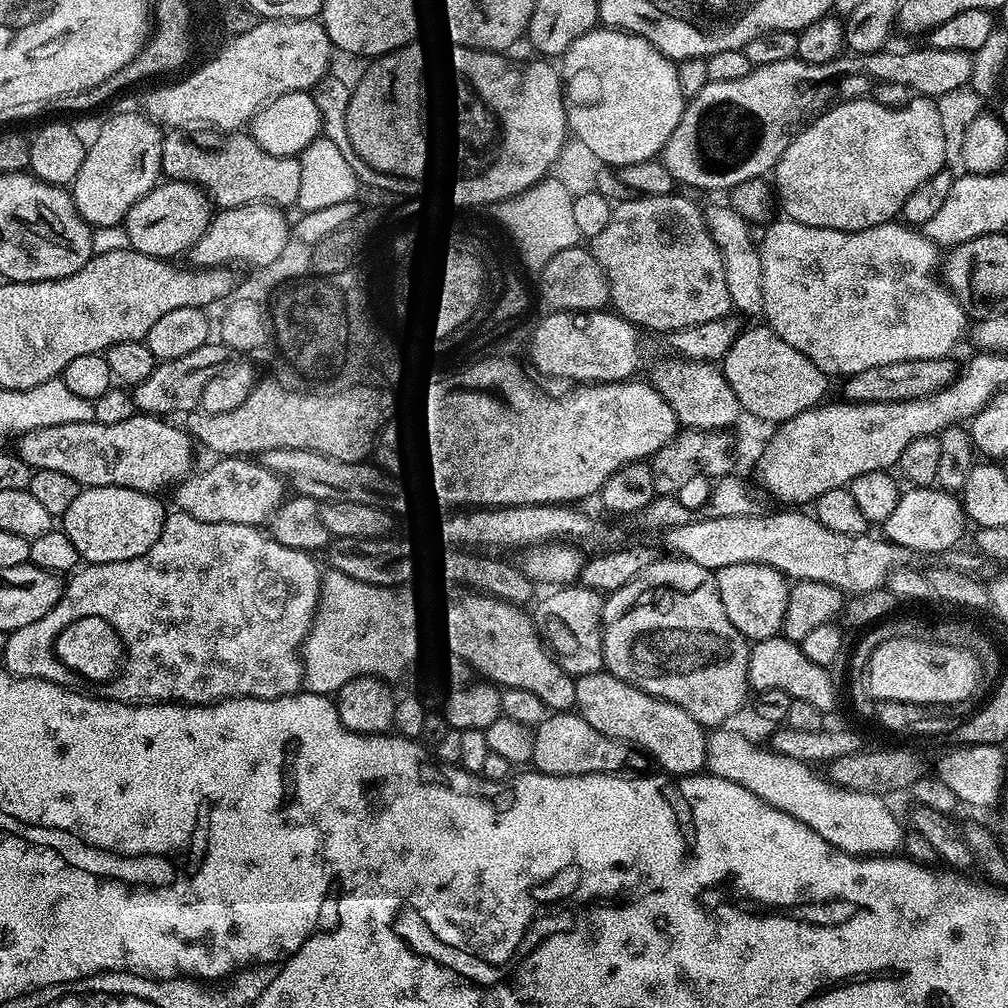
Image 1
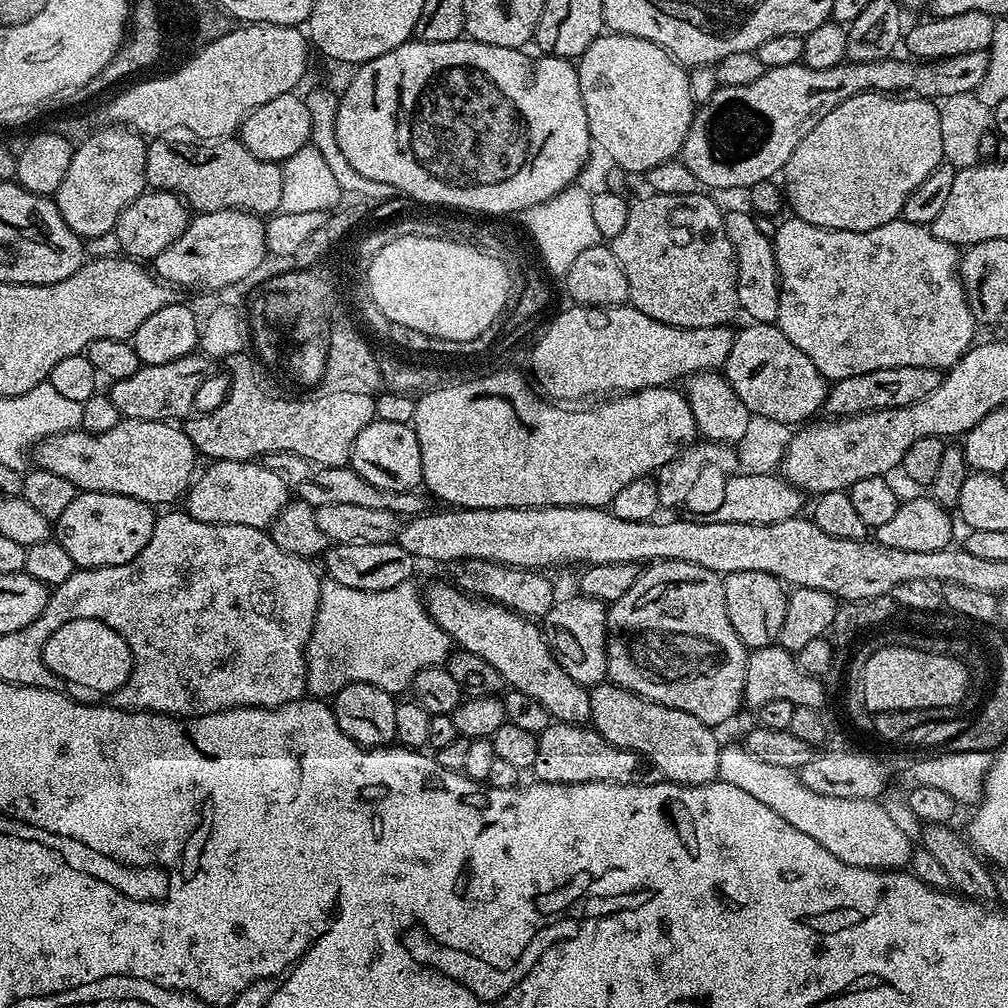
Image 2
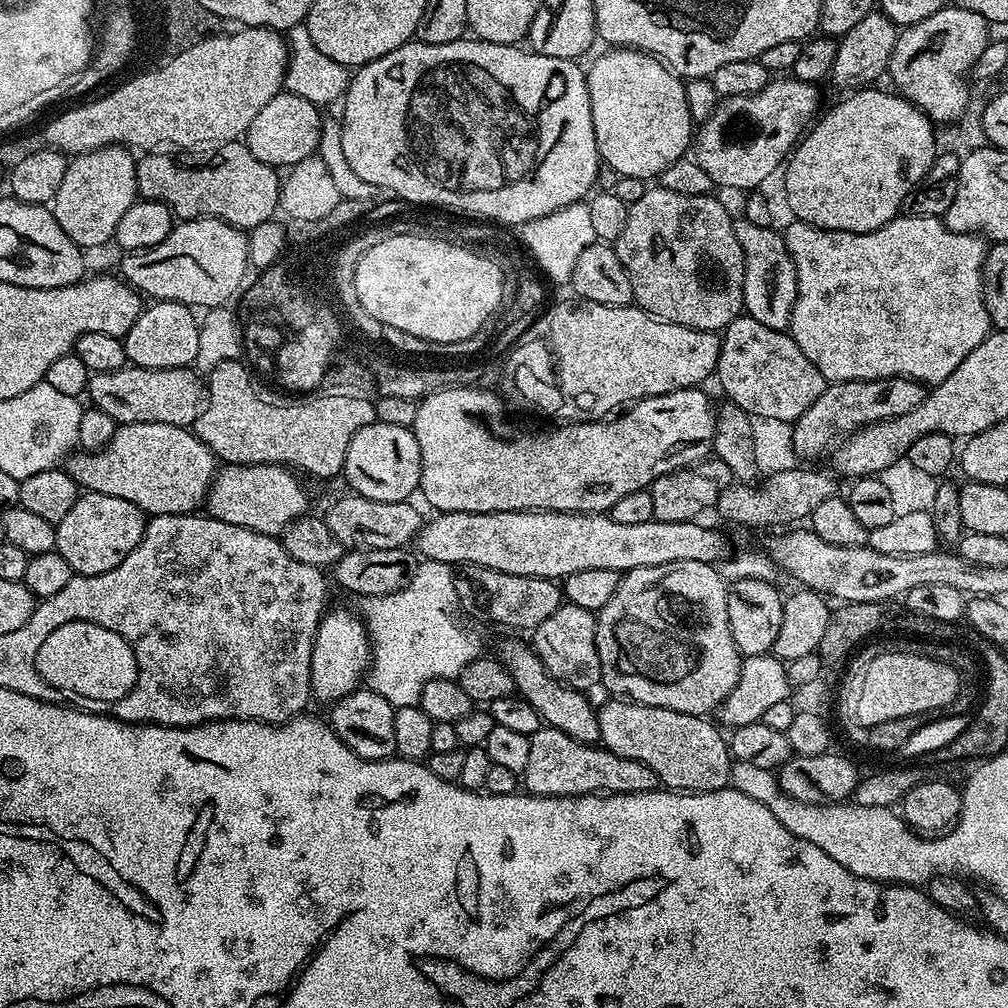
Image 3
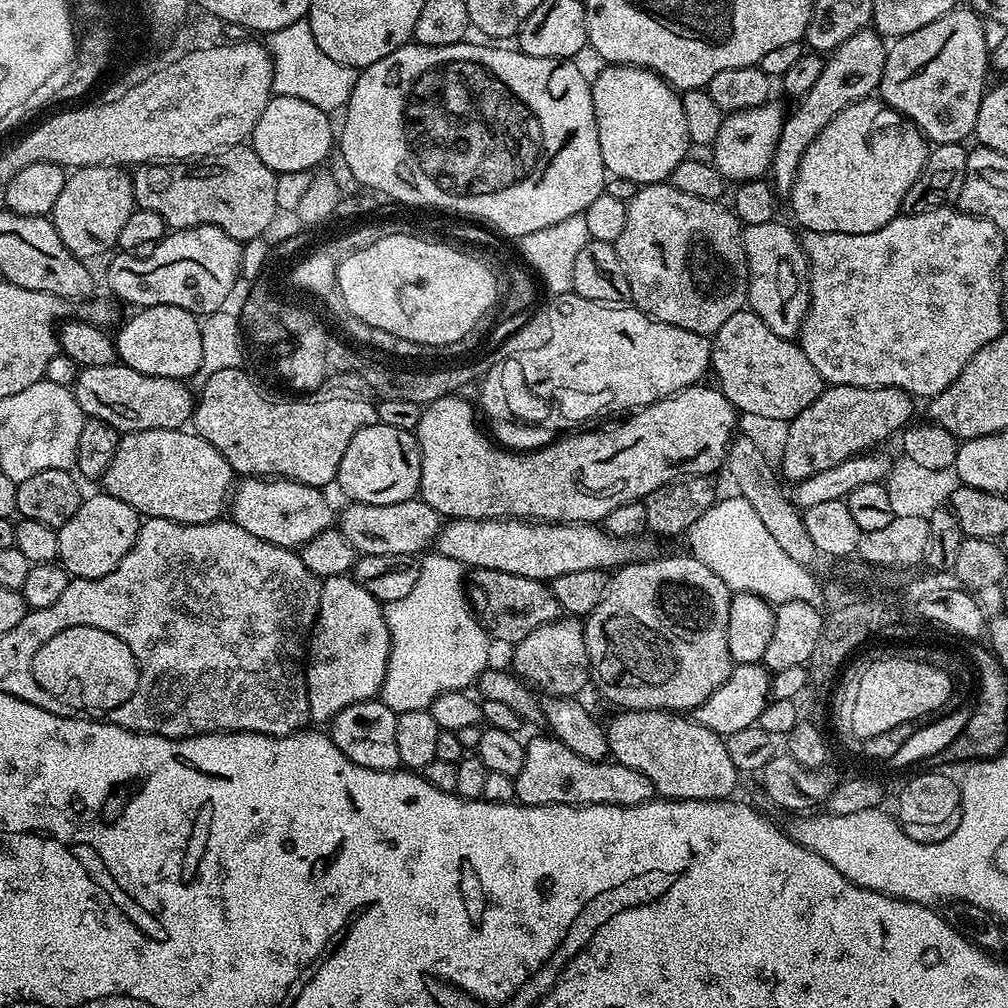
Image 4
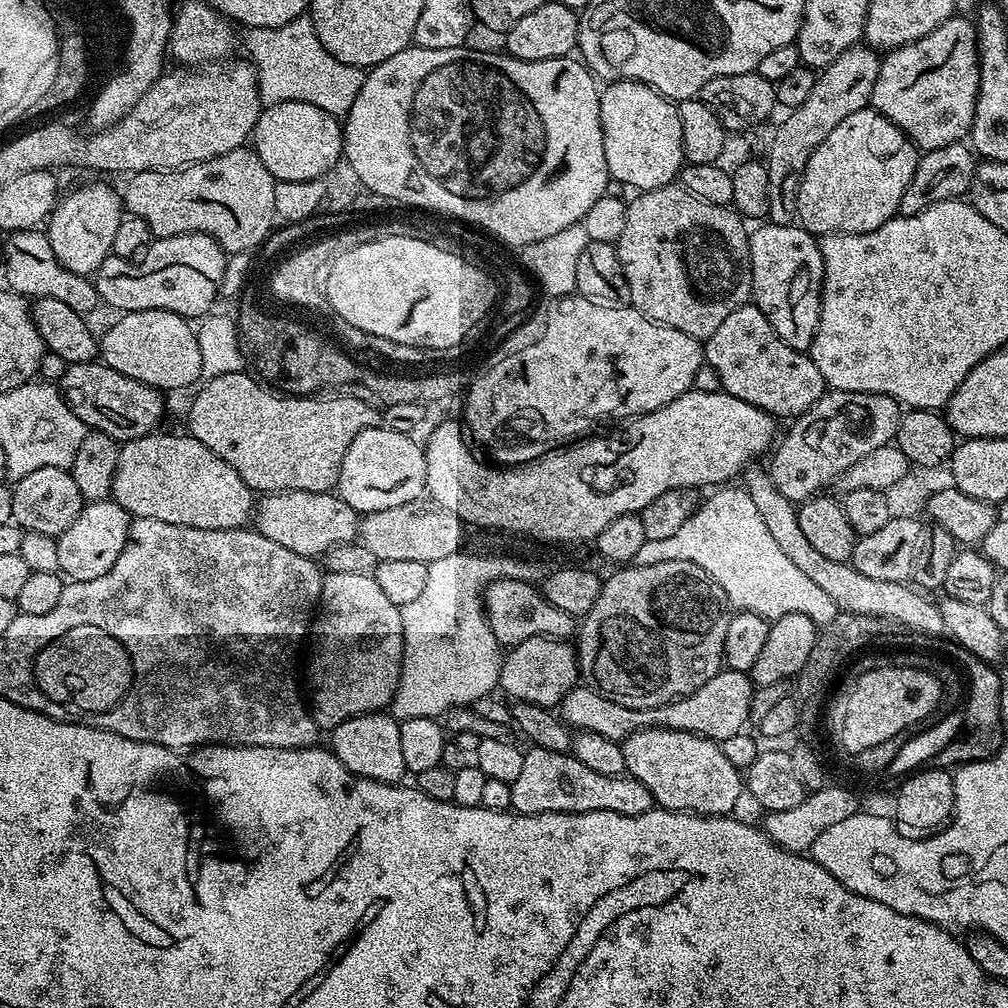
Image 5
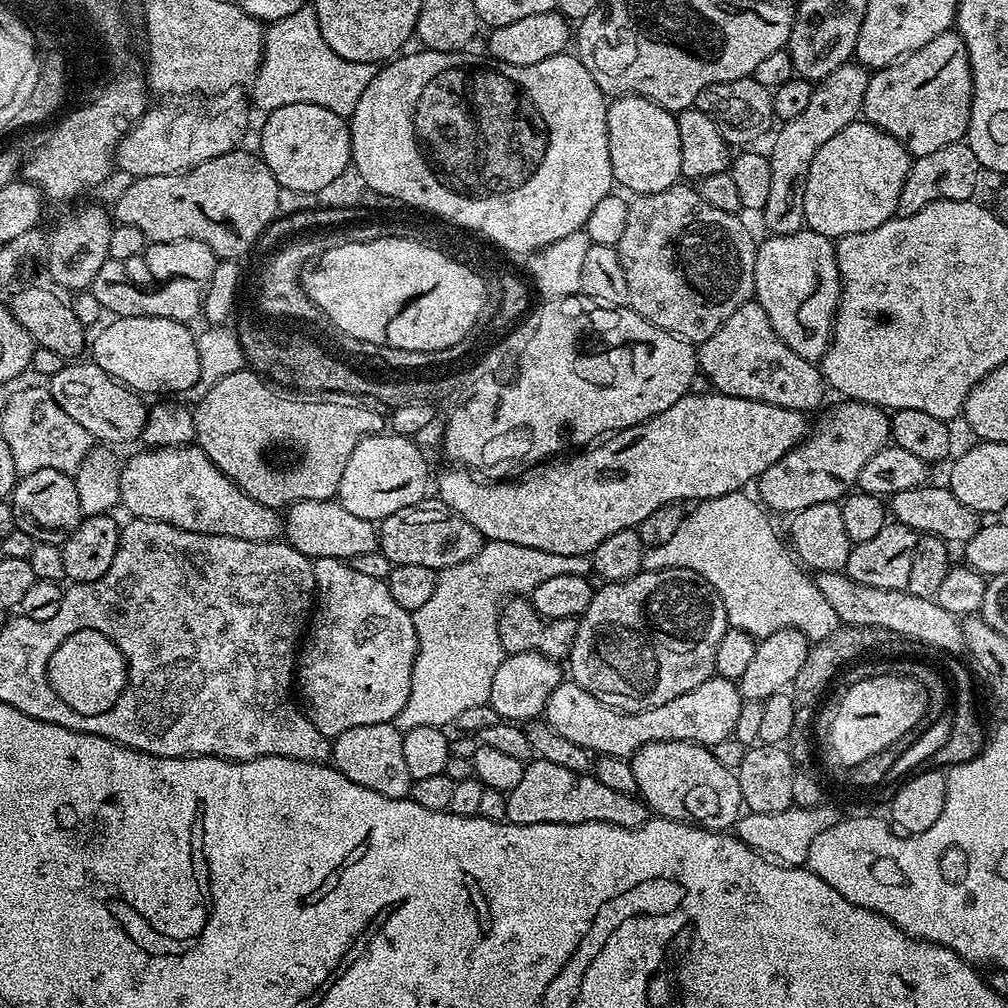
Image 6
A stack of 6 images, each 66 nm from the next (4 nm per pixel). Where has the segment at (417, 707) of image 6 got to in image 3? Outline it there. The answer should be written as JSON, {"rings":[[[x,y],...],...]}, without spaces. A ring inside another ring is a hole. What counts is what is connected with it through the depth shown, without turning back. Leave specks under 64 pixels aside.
{"rings":[[[425,559],[417,563],[412,581],[402,590],[385,596],[369,596],[359,601],[359,611],[368,626],[368,638],[372,642],[372,662],[366,673],[367,687],[382,694],[393,708],[417,706],[423,687],[431,679],[453,679],[460,671],[481,655],[482,648],[456,617],[458,601],[456,599],[456,572],[453,565]]]}

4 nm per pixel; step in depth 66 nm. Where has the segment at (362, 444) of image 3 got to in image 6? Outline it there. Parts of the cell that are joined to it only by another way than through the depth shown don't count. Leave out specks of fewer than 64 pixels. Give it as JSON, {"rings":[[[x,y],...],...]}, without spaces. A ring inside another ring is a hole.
{"rings":[[[373,434],[364,436],[362,442],[358,442],[358,446],[354,446],[354,454],[350,454],[350,462],[346,462],[346,471],[342,474],[342,482],[340,483],[340,491],[338,493],[338,503],[346,510],[350,510],[350,514],[358,514],[358,518],[366,518],[373,522],[379,522],[387,518],[390,514],[394,514],[394,510],[406,510],[410,506],[421,503],[425,499],[424,495],[430,492],[430,480],[428,484],[428,460],[425,449],[416,444],[415,439],[407,436],[397,436],[393,434]]]}

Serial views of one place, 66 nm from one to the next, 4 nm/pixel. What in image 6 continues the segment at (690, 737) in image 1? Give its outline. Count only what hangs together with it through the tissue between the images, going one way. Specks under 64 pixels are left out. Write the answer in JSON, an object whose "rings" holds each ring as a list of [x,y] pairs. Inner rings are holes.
{"rings":[[[649,742],[631,758],[636,792],[657,817],[683,820],[702,828],[728,830],[742,815],[744,799],[733,769],[722,766],[703,744],[682,742]]]}

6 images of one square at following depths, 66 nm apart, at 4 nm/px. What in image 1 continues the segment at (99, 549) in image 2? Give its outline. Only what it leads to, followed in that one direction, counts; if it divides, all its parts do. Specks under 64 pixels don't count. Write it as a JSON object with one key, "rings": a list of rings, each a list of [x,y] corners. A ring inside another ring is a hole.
{"rings":[[[102,486],[101,488],[84,488],[70,510],[62,517],[62,530],[74,542],[81,561],[89,564],[122,562],[138,558],[158,542],[162,534],[166,508],[156,501],[155,495],[139,492],[133,488]]]}

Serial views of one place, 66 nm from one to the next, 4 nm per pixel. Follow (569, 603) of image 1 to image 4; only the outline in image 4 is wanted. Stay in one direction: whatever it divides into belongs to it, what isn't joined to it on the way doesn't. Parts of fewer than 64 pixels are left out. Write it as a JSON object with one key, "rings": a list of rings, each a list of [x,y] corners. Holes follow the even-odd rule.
{"rings":[[[561,618],[546,626],[538,626],[538,630],[530,630],[526,638],[519,640],[511,652],[511,671],[525,684],[535,686],[548,696],[575,697],[580,694],[576,692],[590,684],[592,663],[586,654],[584,625],[579,619]]]}

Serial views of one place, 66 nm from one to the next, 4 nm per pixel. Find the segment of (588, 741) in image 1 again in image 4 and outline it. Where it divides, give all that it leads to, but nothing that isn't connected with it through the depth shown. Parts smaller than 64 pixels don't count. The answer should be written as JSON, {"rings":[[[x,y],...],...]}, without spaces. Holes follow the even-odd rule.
{"rings":[[[552,734],[546,736],[536,736],[524,745],[526,762],[522,762],[522,770],[516,777],[516,797],[521,804],[530,806],[550,806],[551,804],[617,804],[618,806],[638,806],[651,800],[657,799],[658,793],[654,782],[646,778],[638,770],[630,766],[622,766],[607,759],[600,761],[588,761],[581,754],[576,754],[573,750],[558,740]]]}

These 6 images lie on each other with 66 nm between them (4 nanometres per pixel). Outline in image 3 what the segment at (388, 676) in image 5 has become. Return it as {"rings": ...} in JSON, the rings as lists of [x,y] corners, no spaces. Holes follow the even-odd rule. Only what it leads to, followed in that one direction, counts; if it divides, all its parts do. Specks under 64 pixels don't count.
{"rings":[[[342,608],[325,611],[320,618],[320,625],[314,638],[312,647],[312,696],[315,699],[335,702],[341,700],[346,694],[361,687],[366,673],[372,662],[372,642],[368,638],[368,626],[359,615],[354,616]]]}

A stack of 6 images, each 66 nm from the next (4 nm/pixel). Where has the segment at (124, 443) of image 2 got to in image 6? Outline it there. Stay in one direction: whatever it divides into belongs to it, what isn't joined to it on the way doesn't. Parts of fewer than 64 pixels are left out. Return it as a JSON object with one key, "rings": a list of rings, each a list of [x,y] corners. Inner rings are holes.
{"rings":[[[199,446],[145,447],[143,451],[134,453],[128,461],[125,459],[120,469],[120,504],[129,512],[129,517],[166,522],[198,534],[246,538],[246,542],[266,542],[281,535],[281,513],[275,508],[262,506],[262,502],[254,502],[254,498],[238,487],[236,481],[222,474],[222,470],[210,462]]]}

